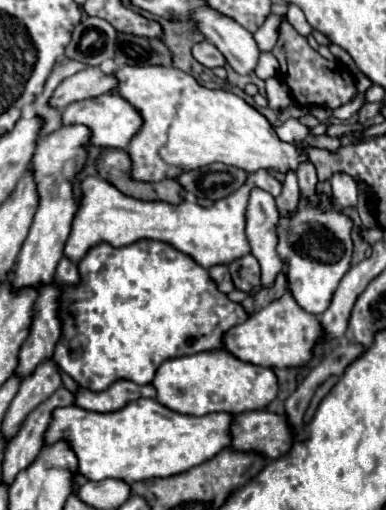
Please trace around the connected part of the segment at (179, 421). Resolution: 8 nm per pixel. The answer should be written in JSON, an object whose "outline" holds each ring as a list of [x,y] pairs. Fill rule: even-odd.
{"outline":[[[138,398],[114,412],[88,412],[78,406],[54,408],[44,432],[44,446],[68,442],[78,458],[76,474],[88,480],[124,480],[128,484],[174,476],[216,456],[230,444],[228,426],[232,414],[206,416],[178,414],[152,398]]]}

